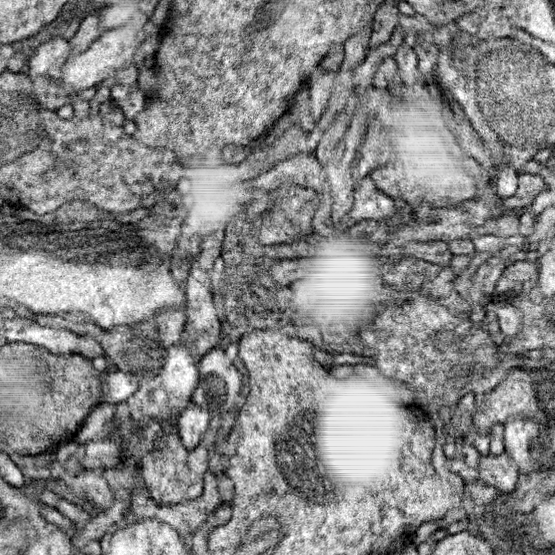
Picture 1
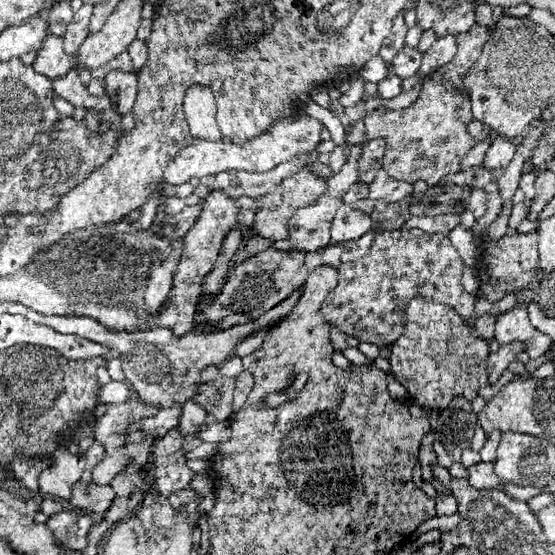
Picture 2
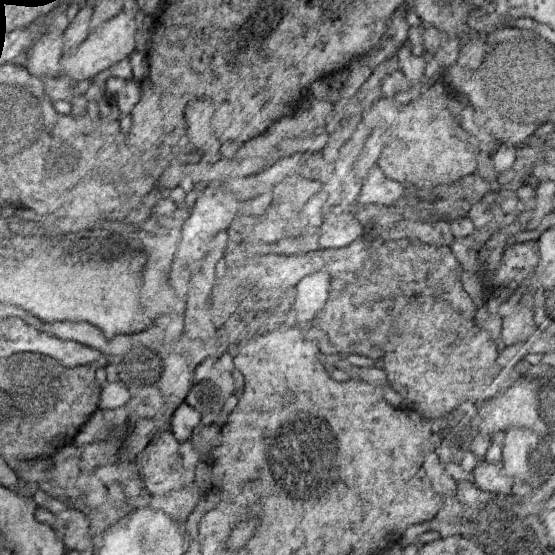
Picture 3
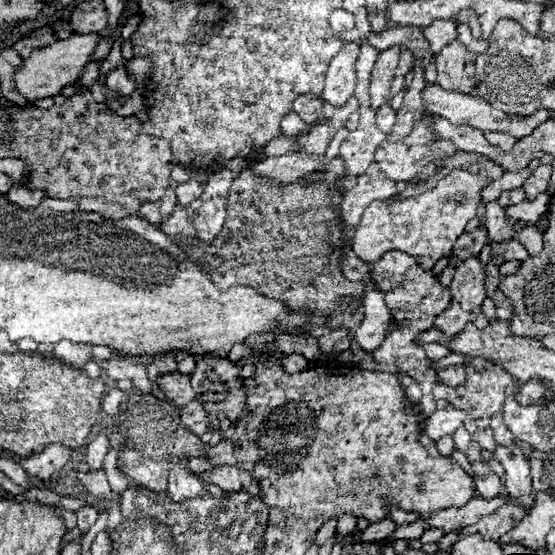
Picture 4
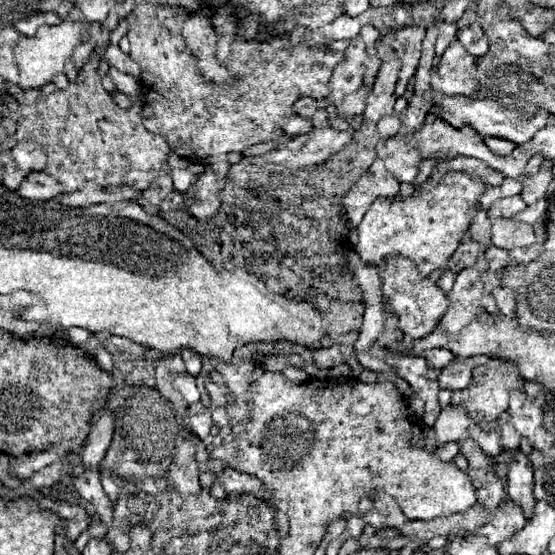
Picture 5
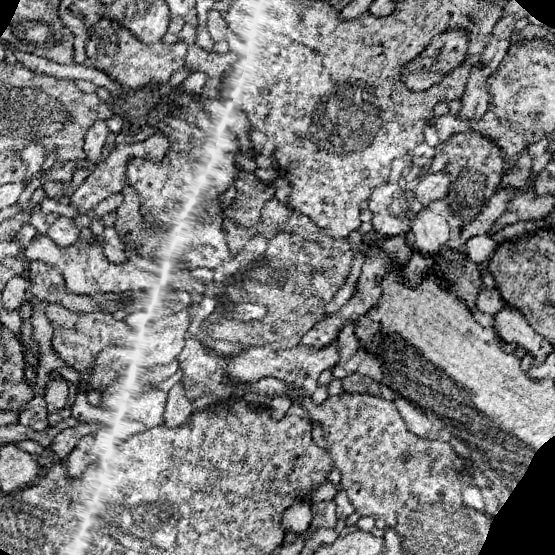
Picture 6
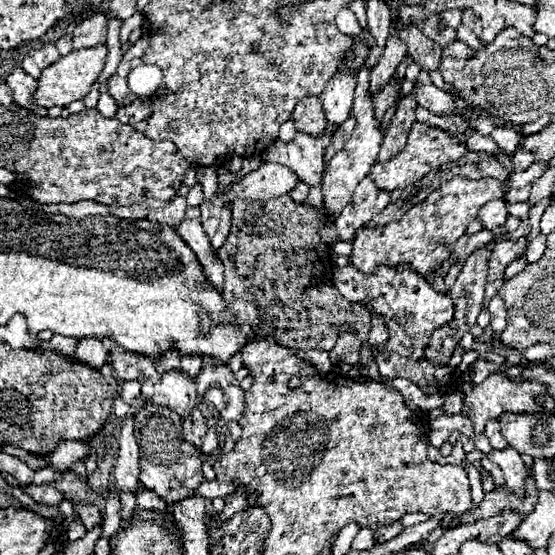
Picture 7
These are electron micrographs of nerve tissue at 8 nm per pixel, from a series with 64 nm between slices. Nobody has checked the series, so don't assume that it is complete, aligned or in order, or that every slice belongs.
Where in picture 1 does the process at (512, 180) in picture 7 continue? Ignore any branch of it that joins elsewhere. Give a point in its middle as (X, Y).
(549, 198)

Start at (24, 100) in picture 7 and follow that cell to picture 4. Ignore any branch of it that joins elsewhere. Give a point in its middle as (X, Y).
(6, 61)

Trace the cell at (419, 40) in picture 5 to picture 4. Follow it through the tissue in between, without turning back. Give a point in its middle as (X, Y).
(407, 61)

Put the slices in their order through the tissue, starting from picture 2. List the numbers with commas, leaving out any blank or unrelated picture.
2, 3, 1, 6, 7, 4, 5

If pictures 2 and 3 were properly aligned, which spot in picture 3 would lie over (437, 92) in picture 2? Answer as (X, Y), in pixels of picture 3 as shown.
(438, 95)

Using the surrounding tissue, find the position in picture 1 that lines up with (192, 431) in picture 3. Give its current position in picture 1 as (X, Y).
(199, 436)

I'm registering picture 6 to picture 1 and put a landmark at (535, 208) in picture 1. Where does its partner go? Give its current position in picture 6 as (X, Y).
(4, 249)

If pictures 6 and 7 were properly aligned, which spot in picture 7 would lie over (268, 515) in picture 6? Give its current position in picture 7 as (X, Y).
(173, 71)

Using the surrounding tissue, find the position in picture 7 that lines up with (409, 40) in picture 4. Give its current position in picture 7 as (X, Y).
(410, 41)

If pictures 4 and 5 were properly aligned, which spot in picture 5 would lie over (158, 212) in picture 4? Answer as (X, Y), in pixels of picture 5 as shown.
(158, 199)

